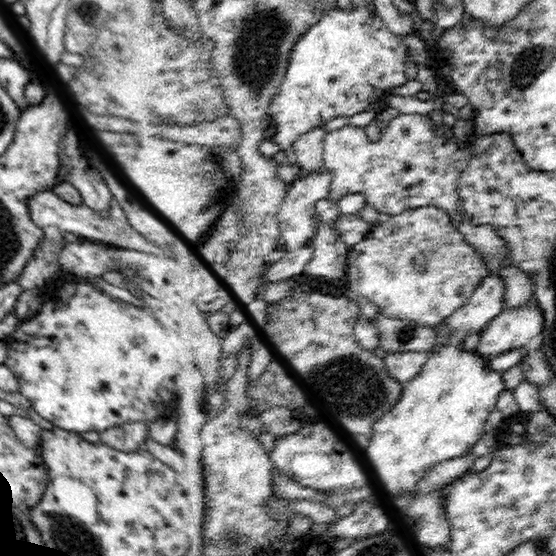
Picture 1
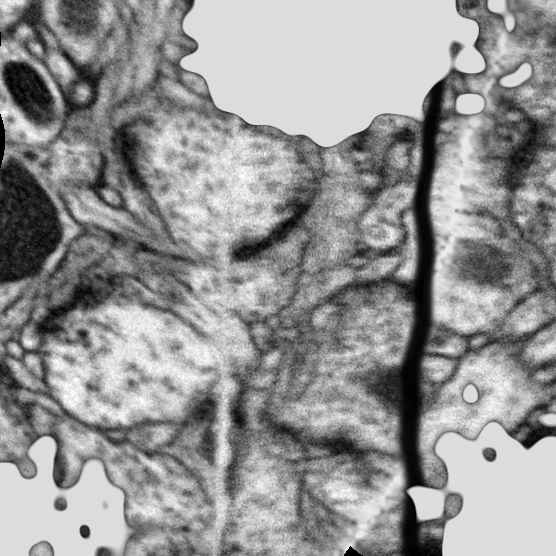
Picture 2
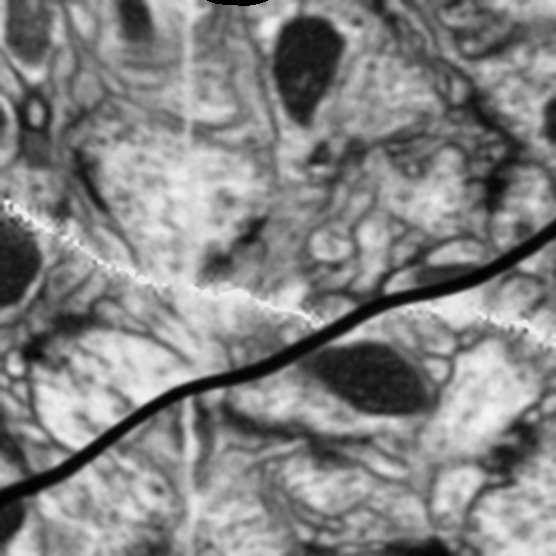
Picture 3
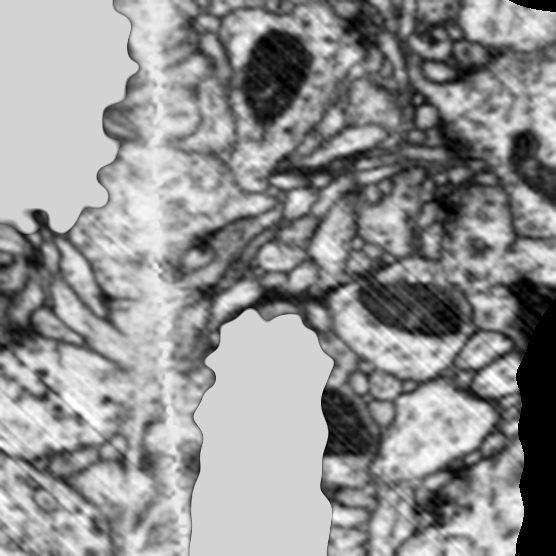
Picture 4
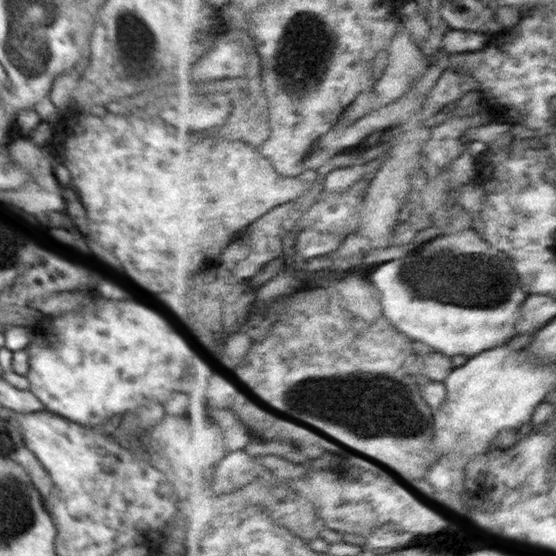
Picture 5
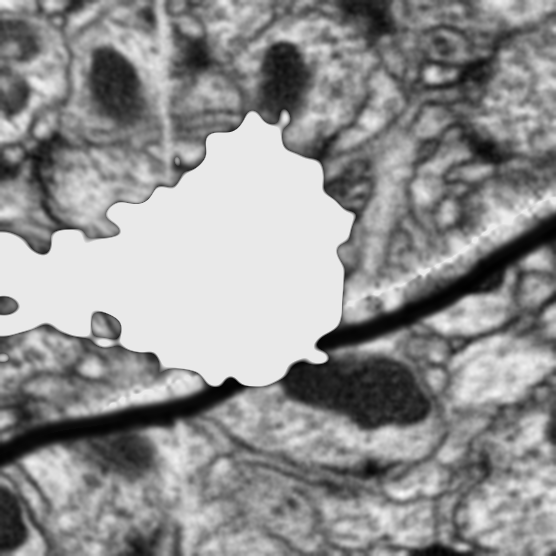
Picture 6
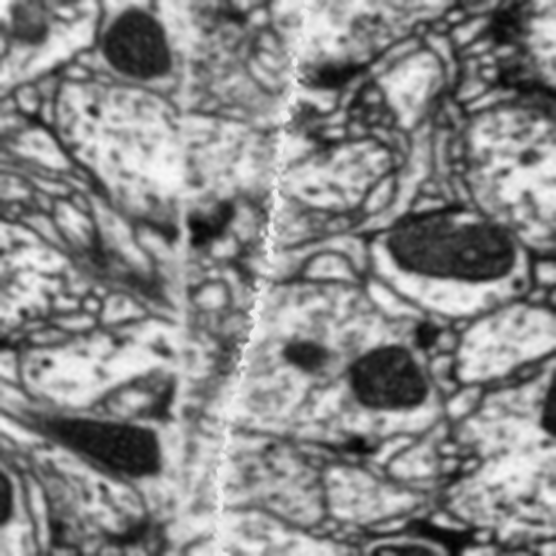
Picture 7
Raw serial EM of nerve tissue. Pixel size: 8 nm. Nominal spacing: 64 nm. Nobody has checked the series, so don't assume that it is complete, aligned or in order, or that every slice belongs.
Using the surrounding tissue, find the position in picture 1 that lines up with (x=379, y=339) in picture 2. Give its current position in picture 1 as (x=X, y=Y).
(x=301, y=333)

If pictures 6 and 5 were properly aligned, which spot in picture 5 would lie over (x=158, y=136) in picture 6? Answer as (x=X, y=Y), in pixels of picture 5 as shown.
(x=174, y=101)

